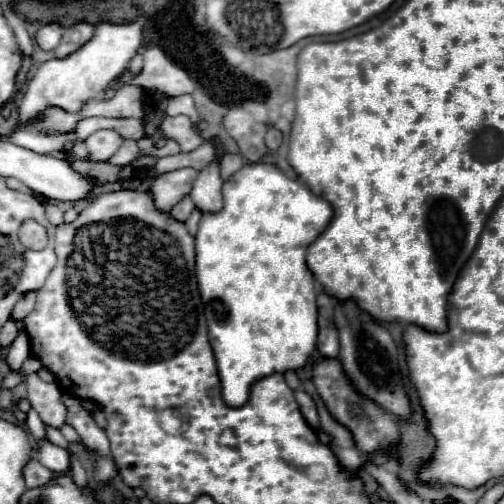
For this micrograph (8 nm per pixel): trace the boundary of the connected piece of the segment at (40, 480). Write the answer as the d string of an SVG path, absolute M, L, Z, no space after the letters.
M31 460L25 466L25 480L27 480L27 488L39 488L41 484L47 484L49 480L53 480L53 472L43 468L37 460Z

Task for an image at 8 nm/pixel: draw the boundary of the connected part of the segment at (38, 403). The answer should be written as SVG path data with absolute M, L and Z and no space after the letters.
M31 374L27 378L27 392L31 408L41 416L41 420L53 428L59 428L65 424L67 408L61 400L61 390L55 382L43 382L37 374Z

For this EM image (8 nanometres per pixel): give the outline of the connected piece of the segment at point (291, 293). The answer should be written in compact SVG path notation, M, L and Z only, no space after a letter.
M257 162L257 164L245 164L239 172L235 172L225 184L223 184L223 208L219 212L203 212L201 220L199 220L199 230L195 234L195 250L197 250L197 282L199 282L199 292L201 292L201 300L205 306L205 318L207 318L207 326L209 326L209 342L213 346L213 354L215 354L215 362L217 362L217 370L219 370L219 378L221 378L221 386L223 386L223 400L229 406L243 406L249 400L249 390L251 384L259 378L265 378L273 372L285 372L285 370L297 370L301 368L309 356L315 352L315 344L317 344L317 304L315 304L315 278L311 274L311 270L307 268L305 262L305 252L309 248L309 244L329 226L329 220L333 218L333 208L329 208L327 200L321 200L321 196L313 196L313 192L309 192L309 188L299 182L299 180L291 180L287 178L279 168L273 168L275 164L267 164L267 162Z

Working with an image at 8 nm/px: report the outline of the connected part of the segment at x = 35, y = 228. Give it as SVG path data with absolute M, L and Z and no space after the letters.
M27 220L21 224L19 240L29 250L43 250L47 246L47 230L35 220Z

